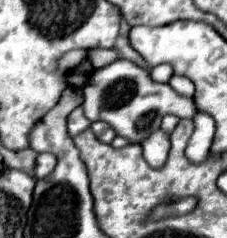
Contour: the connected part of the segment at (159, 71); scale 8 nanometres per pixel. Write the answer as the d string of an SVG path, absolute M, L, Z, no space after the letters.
M160 64L150 70L150 76L154 78L154 82L168 82L172 74L174 74L174 68L170 64Z

